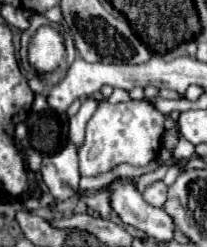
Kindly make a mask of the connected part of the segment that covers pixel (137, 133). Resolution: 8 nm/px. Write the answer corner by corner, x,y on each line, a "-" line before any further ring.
108,100
98,102
98,110
88,120
86,126
86,140
78,152
80,158
80,174
82,176
96,176
102,172
110,172
118,164
132,164
132,166
146,166
150,164
162,146
164,134
164,114
152,108
148,102
132,100
110,104

